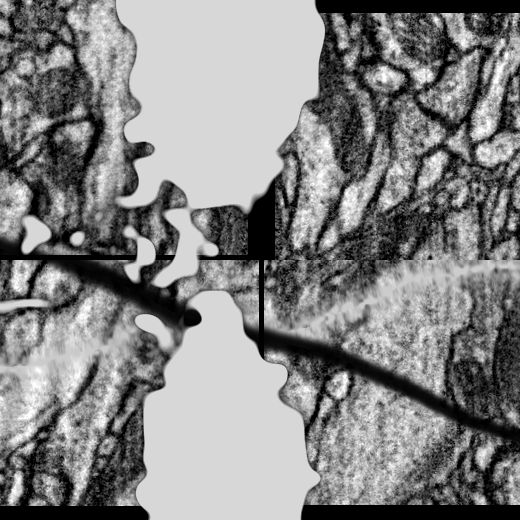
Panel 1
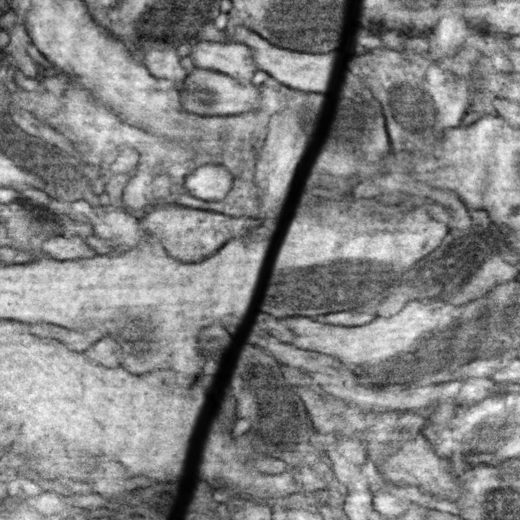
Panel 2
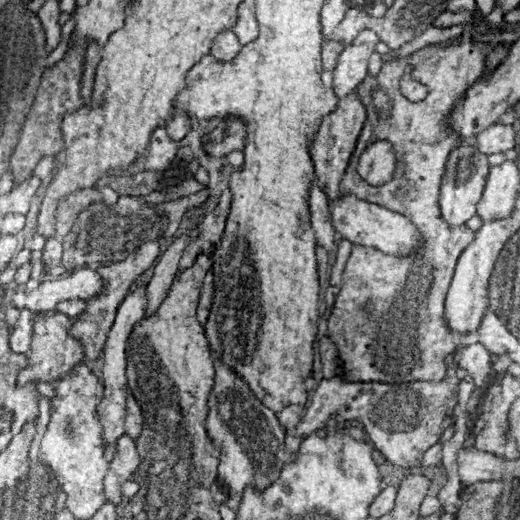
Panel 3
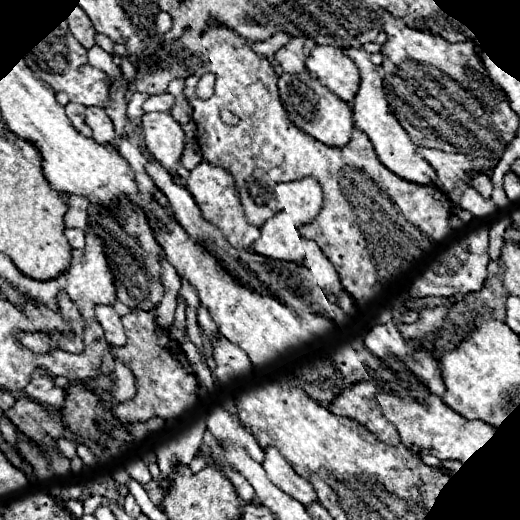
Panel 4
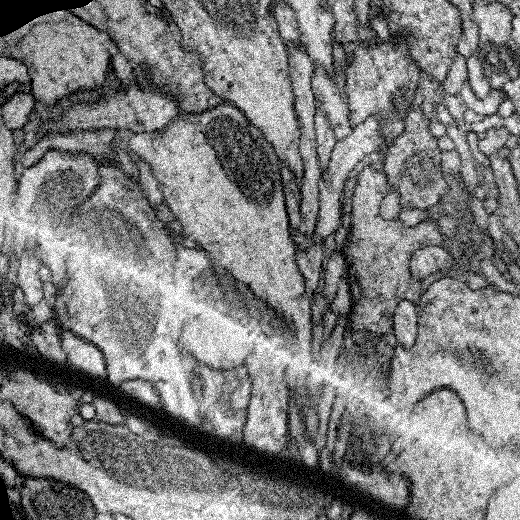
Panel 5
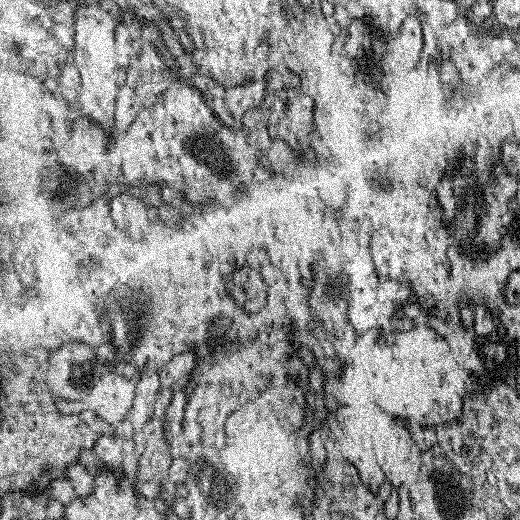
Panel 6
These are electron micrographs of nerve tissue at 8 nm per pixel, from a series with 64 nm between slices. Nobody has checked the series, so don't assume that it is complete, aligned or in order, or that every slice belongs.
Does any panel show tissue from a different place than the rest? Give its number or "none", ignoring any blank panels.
6

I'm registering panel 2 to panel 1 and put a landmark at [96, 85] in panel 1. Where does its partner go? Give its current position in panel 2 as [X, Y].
[422, 148]

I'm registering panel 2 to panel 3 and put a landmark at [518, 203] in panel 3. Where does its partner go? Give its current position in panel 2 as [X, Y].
[231, 38]

